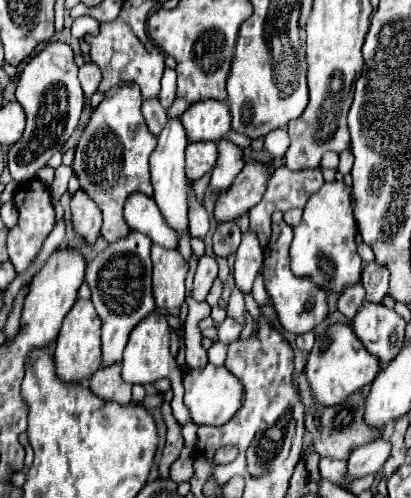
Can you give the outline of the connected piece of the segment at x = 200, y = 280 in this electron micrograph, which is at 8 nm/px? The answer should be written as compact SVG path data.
M203 254L197 260L197 270L195 270L195 278L193 278L191 298L195 302L203 302L205 296L209 294L209 288L211 288L215 278L217 278L217 262L215 262L215 258Z

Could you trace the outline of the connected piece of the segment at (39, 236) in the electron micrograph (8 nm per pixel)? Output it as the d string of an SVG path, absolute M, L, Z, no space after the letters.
M31 180L25 186L23 204L21 204L21 190L19 190L19 198L17 198L17 206L15 208L19 210L19 220L17 220L17 226L11 228L9 234L7 234L7 252L9 252L9 258L11 258L17 274L21 276L35 262L45 238L51 234L51 230L55 226L55 210L53 210L49 186L43 184L41 180Z

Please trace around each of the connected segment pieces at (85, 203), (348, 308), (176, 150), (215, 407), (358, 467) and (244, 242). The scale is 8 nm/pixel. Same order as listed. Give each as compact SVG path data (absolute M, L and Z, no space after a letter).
M79 188L71 198L71 214L73 214L75 232L85 242L93 244L101 228L101 210L83 188Z
M359 280L355 284L349 284L341 292L341 296L337 300L337 310L341 314L345 314L349 320L353 320L355 312L359 310L359 304L363 304L363 302L365 302L365 288L363 288L363 282Z
M169 118L163 132L157 136L157 148L153 150L149 158L149 170L151 170L151 184L155 188L153 198L157 200L163 216L167 218L167 224L181 234L187 230L187 178L185 178L185 146L187 146L187 136L185 128L179 118Z
M207 364L203 370L189 370L183 386L185 386L185 406L191 414L191 420L199 426L201 424L221 426L225 422L229 422L235 416L235 412L237 412L237 408L241 406L241 400L243 400L243 386L223 366L215 368L211 364Z
M375 438L375 440L363 444L361 448L355 448L347 462L349 476L361 478L367 474L377 474L383 468L385 460L389 458L389 452L391 452L391 444L383 438Z
M247 230L241 238L241 244L235 254L235 284L243 294L247 294L253 286L255 274L259 272L263 264L263 248L259 246L257 234L253 230Z

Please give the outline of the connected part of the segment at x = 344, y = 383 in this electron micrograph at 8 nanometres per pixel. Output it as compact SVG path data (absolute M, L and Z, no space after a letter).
M341 322L331 324L321 336L317 336L315 346L313 346L307 366L305 366L305 374L307 374L307 380L311 384L315 398L327 406L335 406L335 404L343 402L349 394L371 384L375 380L375 376L379 374L379 370L381 370L381 366L379 366L377 356L371 356L367 352L367 348L363 348L361 340L355 336L353 328L349 324L341 324Z

